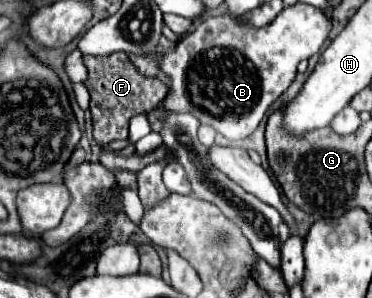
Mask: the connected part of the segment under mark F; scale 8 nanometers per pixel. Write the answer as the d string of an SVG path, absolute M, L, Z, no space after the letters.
M116 52L110 56L82 56L84 66L88 68L88 80L84 82L90 90L90 112L94 118L94 138L102 146L112 140L128 138L128 120L136 114L144 114L152 110L166 98L168 86L158 80L140 74L124 52Z

